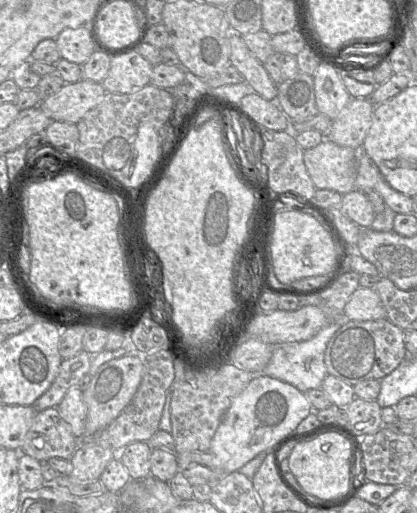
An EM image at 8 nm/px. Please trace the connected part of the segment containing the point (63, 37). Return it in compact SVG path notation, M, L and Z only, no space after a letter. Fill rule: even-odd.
M86 26L65 28L55 41L61 58L78 65L83 65L94 52Z

